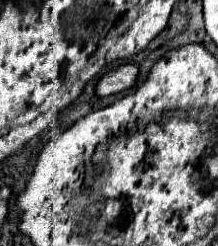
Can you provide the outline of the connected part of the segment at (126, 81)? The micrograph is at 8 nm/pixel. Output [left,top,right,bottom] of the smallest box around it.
[97,65,139,97]

